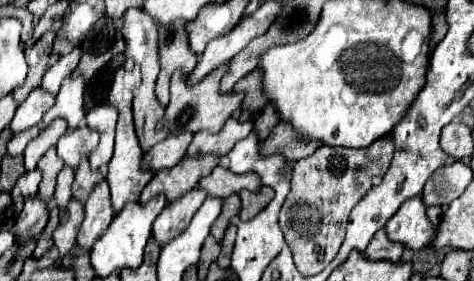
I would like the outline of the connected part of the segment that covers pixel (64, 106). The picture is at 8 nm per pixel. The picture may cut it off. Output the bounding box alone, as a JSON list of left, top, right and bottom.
[43,78,85,130]

